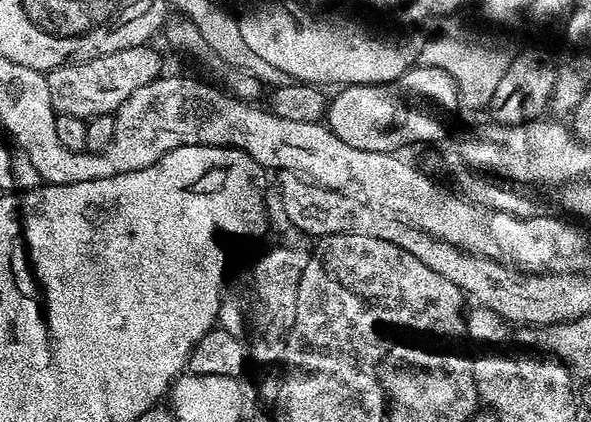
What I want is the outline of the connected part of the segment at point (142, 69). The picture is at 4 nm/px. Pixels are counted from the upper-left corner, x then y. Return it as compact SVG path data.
M148 44L122 48L122 52L110 52L106 56L85 62L71 62L47 71L53 111L57 115L78 116L85 120L103 114L115 115L119 106L130 100L130 96L138 92L142 84L150 84L155 78L161 77L160 54L152 48Z

